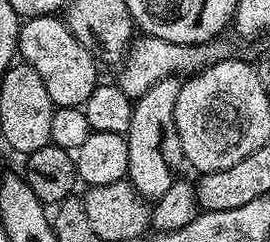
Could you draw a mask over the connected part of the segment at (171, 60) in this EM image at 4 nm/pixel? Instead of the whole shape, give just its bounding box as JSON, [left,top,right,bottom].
[117,35,233,98]

